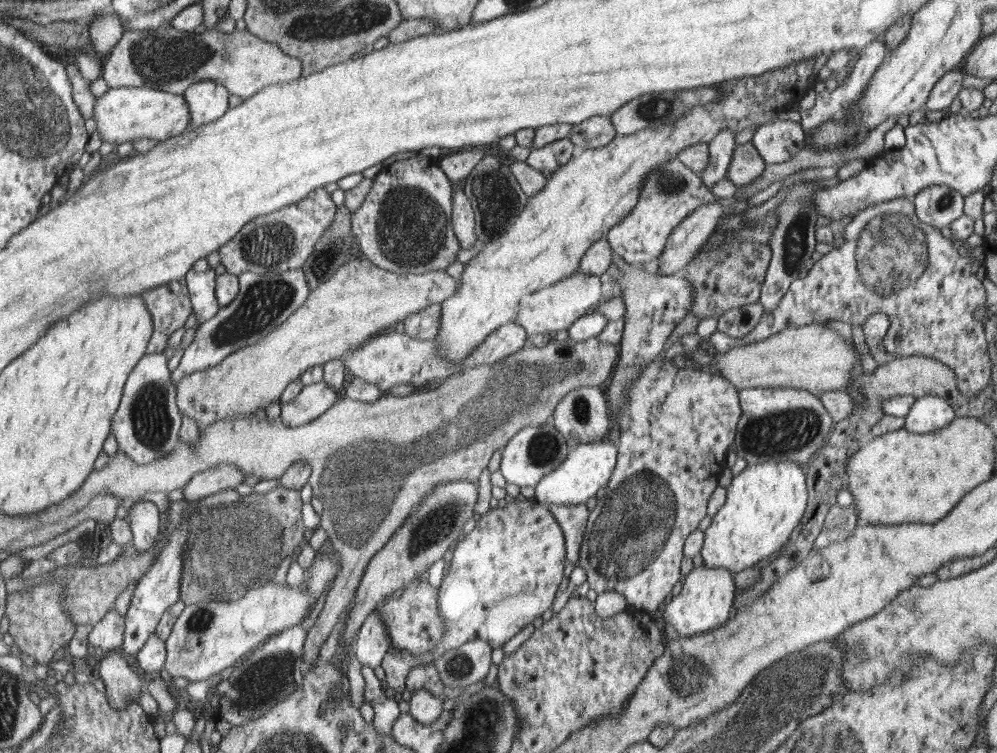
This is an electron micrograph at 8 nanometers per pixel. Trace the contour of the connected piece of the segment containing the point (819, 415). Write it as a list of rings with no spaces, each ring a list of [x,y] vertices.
[[[758,387],[740,389],[740,406],[743,416],[740,417],[738,432],[736,433],[736,454],[744,458],[747,464],[760,462],[796,462],[805,469],[812,456],[828,442],[828,436],[833,430],[834,422],[826,407],[822,405],[819,396],[804,389],[794,387]]]

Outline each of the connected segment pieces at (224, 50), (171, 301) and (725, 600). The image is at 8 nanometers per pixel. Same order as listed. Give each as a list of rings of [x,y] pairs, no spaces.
[[[165,24],[158,29],[123,33],[103,62],[103,79],[111,89],[148,87],[184,94],[192,83],[212,79],[243,99],[259,93],[268,85],[297,79],[302,72],[299,58],[289,55],[275,42],[254,36],[250,31],[180,31]]]
[[[179,281],[145,291],[141,298],[152,314],[155,332],[148,341],[148,354],[162,353],[172,332],[182,328],[192,314],[190,292]]]
[[[704,564],[694,567],[684,577],[684,582],[681,583],[677,594],[674,594],[670,602],[660,608],[662,618],[665,623],[672,624],[682,638],[711,632],[729,620],[730,608],[734,605],[736,596],[734,589],[736,588],[734,588],[732,572],[724,568],[708,568]]]

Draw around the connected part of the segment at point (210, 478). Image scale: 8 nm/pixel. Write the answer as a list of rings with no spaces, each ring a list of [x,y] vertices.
[[[232,462],[220,463],[192,477],[188,484],[183,486],[183,500],[198,501],[222,490],[236,489],[244,482],[244,478],[244,471],[238,465]]]

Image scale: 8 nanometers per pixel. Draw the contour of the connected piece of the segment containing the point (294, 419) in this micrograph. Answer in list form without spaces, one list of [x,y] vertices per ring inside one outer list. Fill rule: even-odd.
[[[323,380],[303,386],[290,402],[280,401],[280,416],[285,426],[299,427],[323,416],[338,400],[337,391]]]

